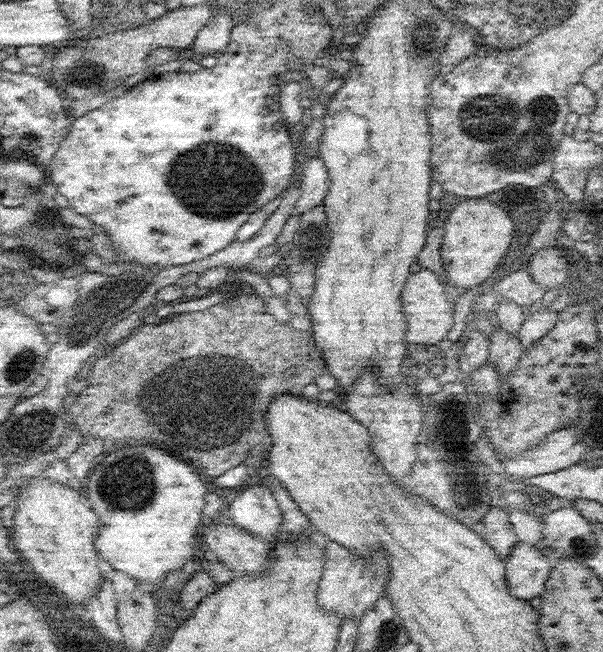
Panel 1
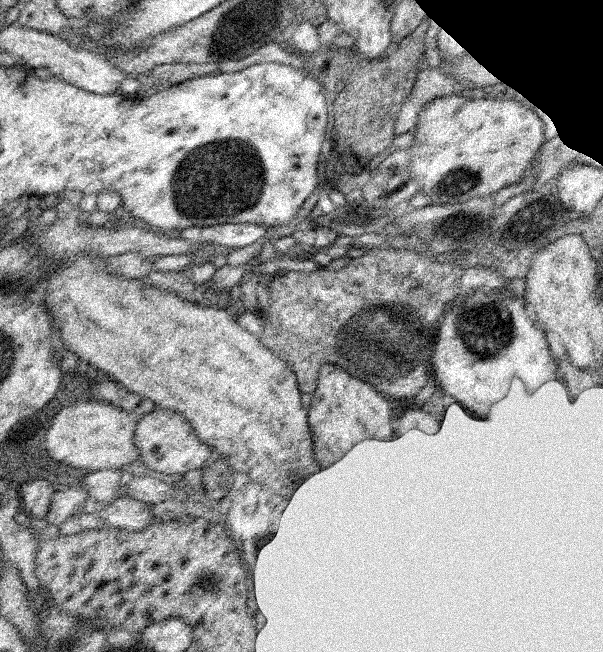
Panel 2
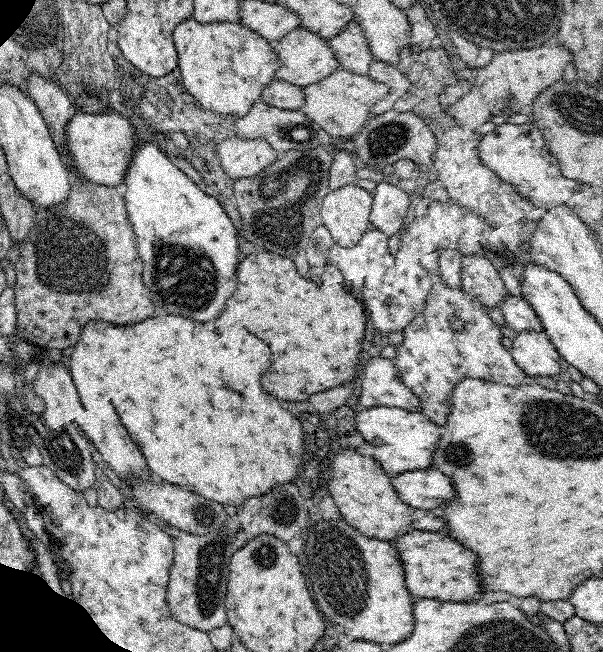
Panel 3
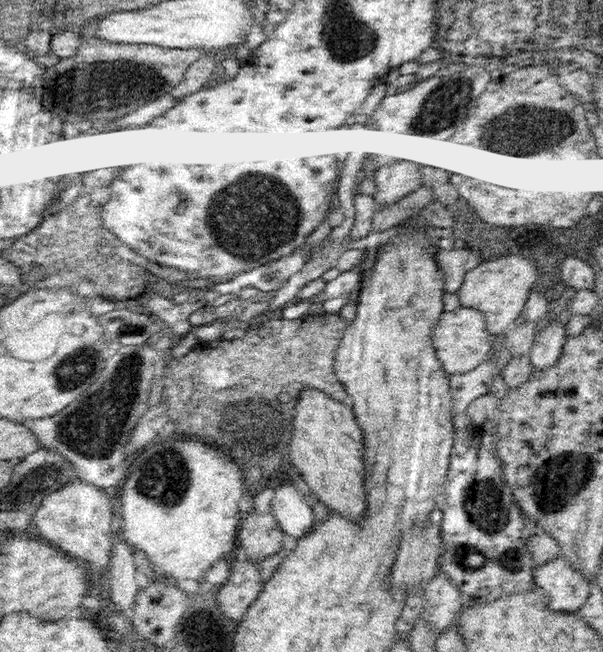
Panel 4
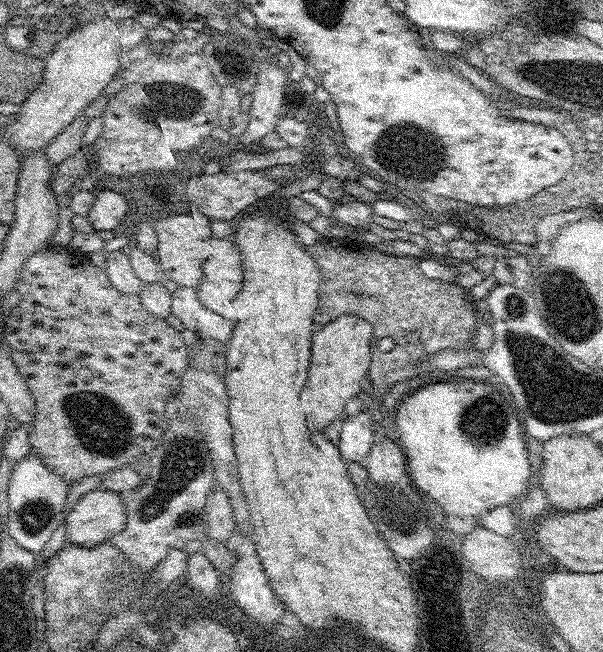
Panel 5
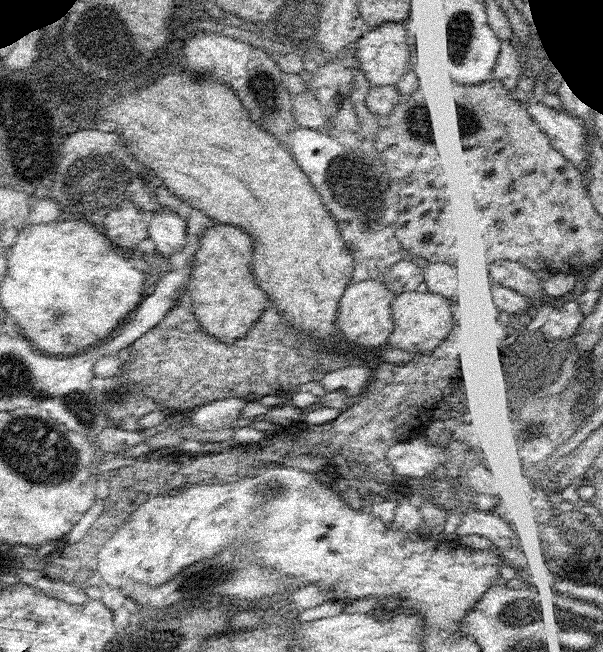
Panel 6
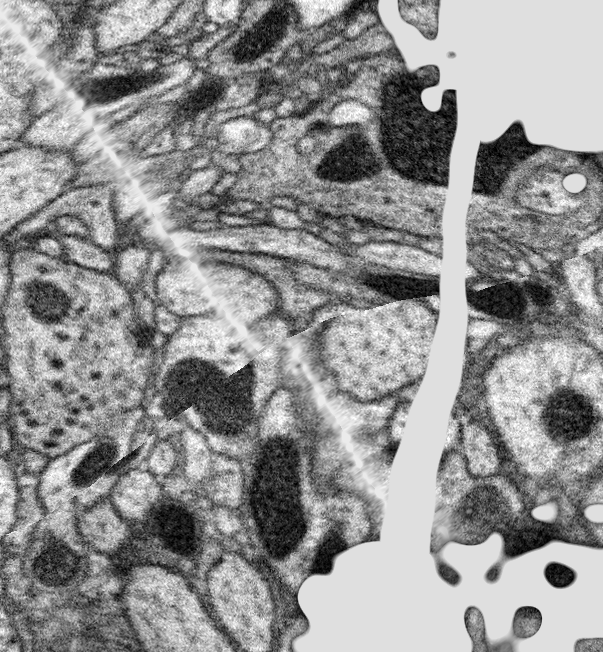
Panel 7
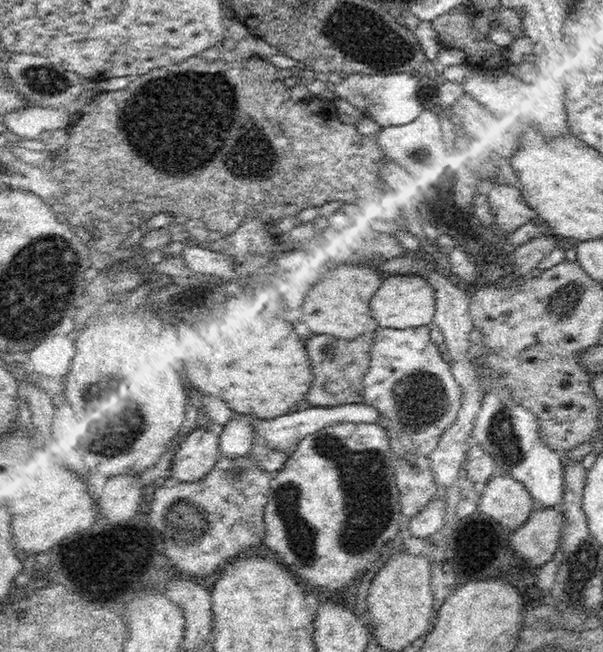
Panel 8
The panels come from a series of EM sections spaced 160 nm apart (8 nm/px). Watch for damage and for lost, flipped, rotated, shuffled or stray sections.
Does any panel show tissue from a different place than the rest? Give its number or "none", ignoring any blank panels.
3

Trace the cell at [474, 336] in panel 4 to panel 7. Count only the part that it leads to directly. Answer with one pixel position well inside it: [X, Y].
[239, 298]

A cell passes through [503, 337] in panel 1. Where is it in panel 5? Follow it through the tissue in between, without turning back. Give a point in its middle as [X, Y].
[119, 266]

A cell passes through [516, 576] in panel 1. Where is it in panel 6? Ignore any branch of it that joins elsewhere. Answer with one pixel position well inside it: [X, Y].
[380, 54]

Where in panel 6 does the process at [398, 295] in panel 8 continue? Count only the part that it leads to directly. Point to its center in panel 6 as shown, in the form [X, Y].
[422, 322]

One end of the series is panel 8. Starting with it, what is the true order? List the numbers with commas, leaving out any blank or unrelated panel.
8, 7, 6, 5, 4, 2, 1

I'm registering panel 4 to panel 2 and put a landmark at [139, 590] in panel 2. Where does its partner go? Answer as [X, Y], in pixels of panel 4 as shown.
[596, 431]

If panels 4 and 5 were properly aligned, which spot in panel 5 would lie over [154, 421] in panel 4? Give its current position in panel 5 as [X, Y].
[491, 380]

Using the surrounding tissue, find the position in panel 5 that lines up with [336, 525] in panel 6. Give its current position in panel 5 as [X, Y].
[365, 94]

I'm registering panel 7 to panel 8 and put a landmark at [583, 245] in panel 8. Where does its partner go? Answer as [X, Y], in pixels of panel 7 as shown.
[17, 231]

